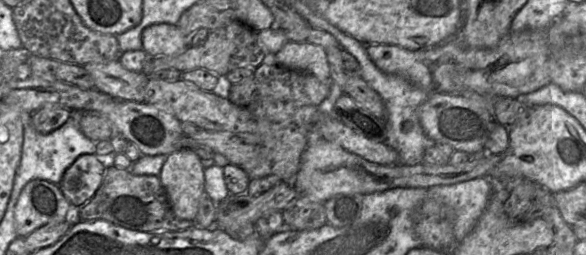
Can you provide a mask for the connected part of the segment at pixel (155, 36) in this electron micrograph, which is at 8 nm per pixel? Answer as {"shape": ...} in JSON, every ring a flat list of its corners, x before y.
{"shape":[[153,24,142,32,142,49,149,57,170,56,183,52,190,46,190,38,177,25]]}

